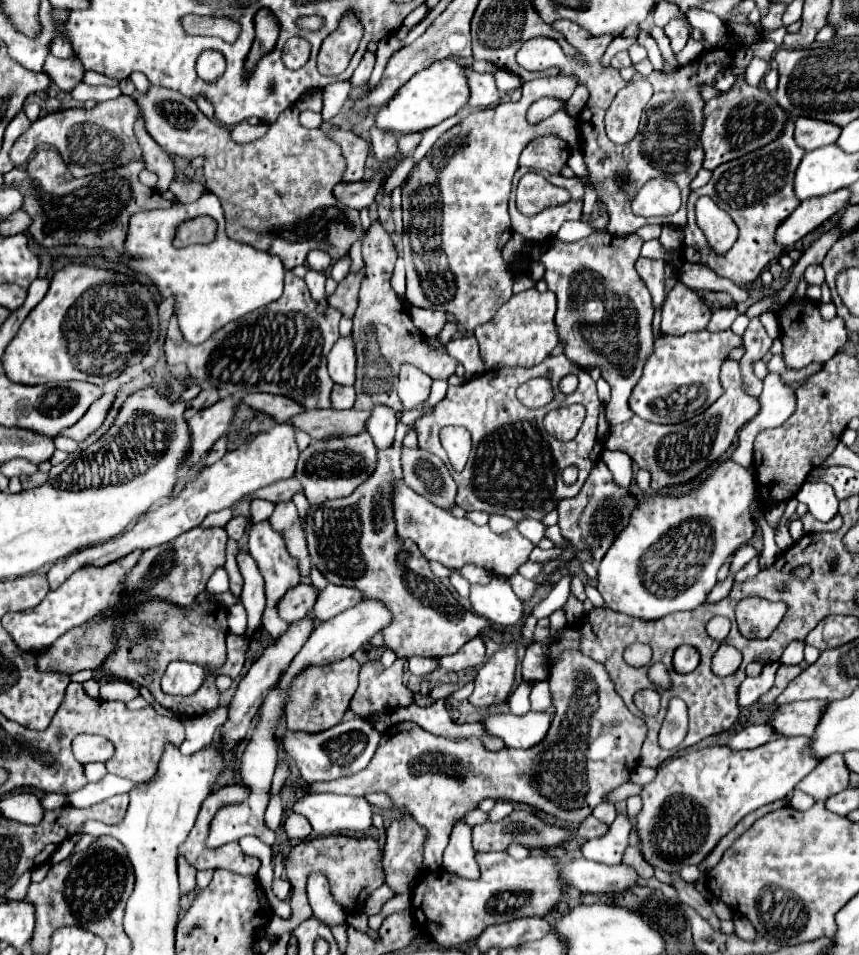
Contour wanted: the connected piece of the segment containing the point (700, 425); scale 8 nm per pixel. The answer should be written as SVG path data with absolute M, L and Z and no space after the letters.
M723 362L720 383L724 389L722 397L716 399L704 413L676 425L656 425L640 417L632 417L622 425L610 427L606 449L624 451L640 469L648 469L652 475L652 491L690 481L712 461L716 461L730 447L742 425L746 425L746 421L758 413L758 399L746 397L746 391L742 389L742 371L738 369L738 362Z

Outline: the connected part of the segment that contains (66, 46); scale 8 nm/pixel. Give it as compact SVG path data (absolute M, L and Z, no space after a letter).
M56 37L56 39L52 41L50 51L54 57L60 57L60 59L68 59L68 57L74 55L70 41L64 39L64 37Z

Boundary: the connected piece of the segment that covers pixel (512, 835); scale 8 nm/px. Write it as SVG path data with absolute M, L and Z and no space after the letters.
M516 809L498 823L476 825L474 849L478 853L506 851L510 843L520 843L524 847L554 847L568 837L568 829L542 823L530 809Z

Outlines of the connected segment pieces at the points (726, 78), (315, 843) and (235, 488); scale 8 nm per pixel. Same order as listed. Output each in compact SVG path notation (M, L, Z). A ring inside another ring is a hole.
M726 71L726 73L722 73L722 75L718 75L718 79L716 79L716 83L714 83L714 87L718 89L718 91L730 91L732 89L732 85L734 85L734 81L736 81L736 77L734 77L734 73L732 71Z
M320 835L312 839L304 839L292 847L288 857L284 859L286 865L286 877L292 883L292 897L290 897L290 907L292 907L292 917L282 919L278 915L272 915L272 919L266 925L266 933L272 937L282 935L284 931L292 931L294 927L300 925L300 921L306 921L312 915L310 903L306 892L306 877L310 871L322 871L326 873L330 881L330 889L334 893L334 901L346 909L348 915L354 915L356 909L362 911L366 899L384 883L384 869L382 869L382 847L376 837L364 835L364 837L354 837L354 835Z
M286 421L286 423L274 425L272 429L254 437L252 441L240 445L240 449L228 451L218 463L204 467L200 471L200 475L190 485L186 485L186 489L180 495L176 495L170 501L148 511L138 523L134 523L134 527L130 527L128 531L124 531L116 539L92 545L92 547L82 549L82 551L70 555L66 559L56 561L46 573L50 587L56 589L58 585L62 585L70 577L70 573L74 573L80 567L88 567L88 565L104 567L104 565L132 553L134 549L146 551L150 547L158 547L162 543L168 543L172 539L176 539L178 535L198 527L202 523L202 519L206 517L206 513L232 507L234 503L242 501L246 495L250 495L250 493L254 493L254 491L258 491L266 485L272 485L276 481L292 477L294 469L296 469L298 455L300 455L300 449L296 445L294 435L296 435L296 429L292 425L288 425L288 421Z

